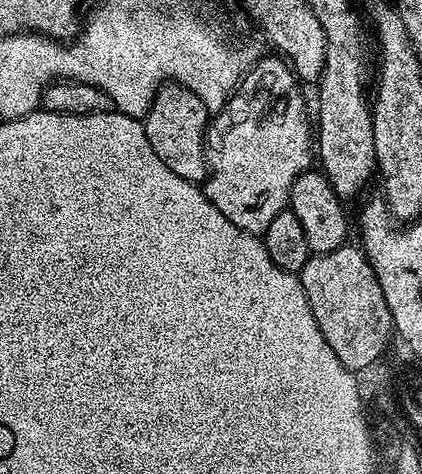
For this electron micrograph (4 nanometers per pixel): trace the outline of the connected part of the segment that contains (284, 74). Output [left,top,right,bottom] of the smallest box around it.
[206,55,313,237]

